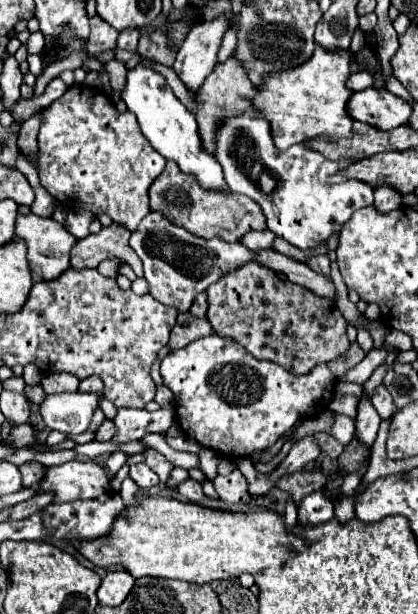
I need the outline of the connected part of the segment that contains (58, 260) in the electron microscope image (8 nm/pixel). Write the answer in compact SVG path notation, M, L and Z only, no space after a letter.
M34 213L28 215L18 215L16 219L16 239L24 239L28 247L28 263L32 272L32 279L36 281L50 281L62 275L62 271L70 269L70 251L78 239L74 235L68 235L68 231L62 227L62 223L54 219L44 219Z

